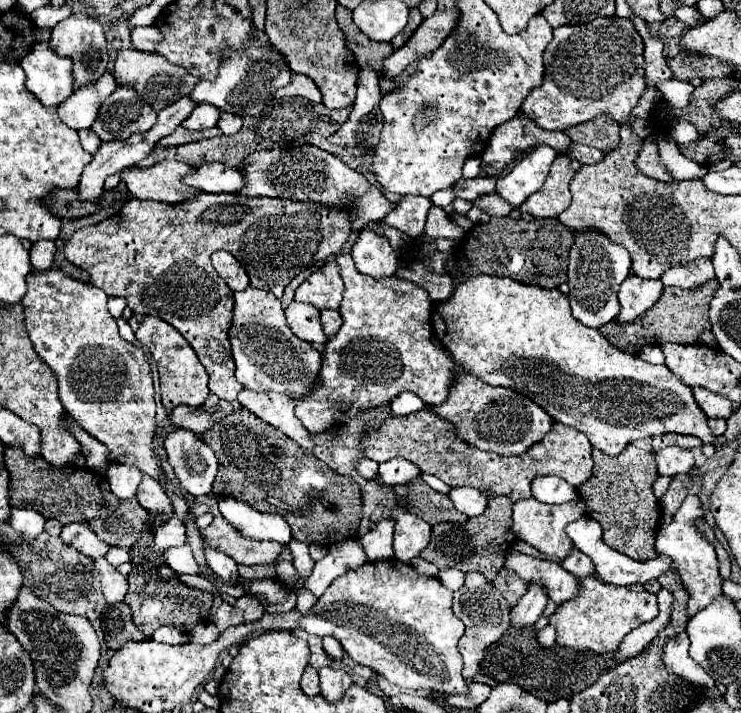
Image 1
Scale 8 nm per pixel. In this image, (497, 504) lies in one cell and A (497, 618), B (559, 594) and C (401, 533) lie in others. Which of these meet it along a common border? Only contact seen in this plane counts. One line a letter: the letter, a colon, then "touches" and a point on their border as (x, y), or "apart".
A: touches (481, 573)
B: touches (505, 558)
C: touches (428, 543)

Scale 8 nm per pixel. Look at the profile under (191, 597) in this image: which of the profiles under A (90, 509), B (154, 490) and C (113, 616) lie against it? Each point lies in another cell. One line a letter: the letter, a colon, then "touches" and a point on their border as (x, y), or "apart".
A: touches (142, 531)
B: touches (156, 516)
C: touches (132, 619)

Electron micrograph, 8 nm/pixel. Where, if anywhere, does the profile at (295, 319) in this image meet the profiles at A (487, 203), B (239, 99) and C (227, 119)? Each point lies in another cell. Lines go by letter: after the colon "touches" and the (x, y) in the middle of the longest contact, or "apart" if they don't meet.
A: apart
B: apart
C: apart

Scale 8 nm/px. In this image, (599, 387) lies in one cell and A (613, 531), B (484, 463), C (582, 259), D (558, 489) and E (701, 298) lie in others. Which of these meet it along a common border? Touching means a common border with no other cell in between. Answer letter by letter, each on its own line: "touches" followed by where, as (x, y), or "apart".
A: touches (609, 454)
B: touches (576, 430)
C: touches (576, 318)
D: apart
E: touches (616, 346)

